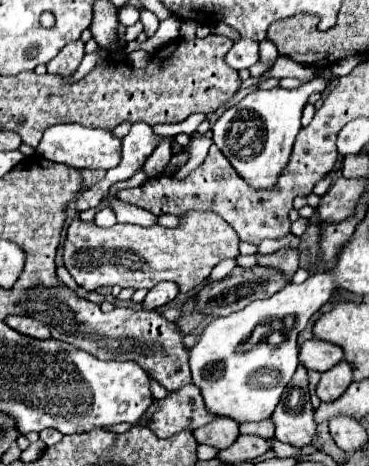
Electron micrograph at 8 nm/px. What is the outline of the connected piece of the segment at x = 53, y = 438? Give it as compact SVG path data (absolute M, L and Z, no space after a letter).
M47 428L39 433L40 439L46 444L46 446L53 446L62 440L63 435L56 429Z

